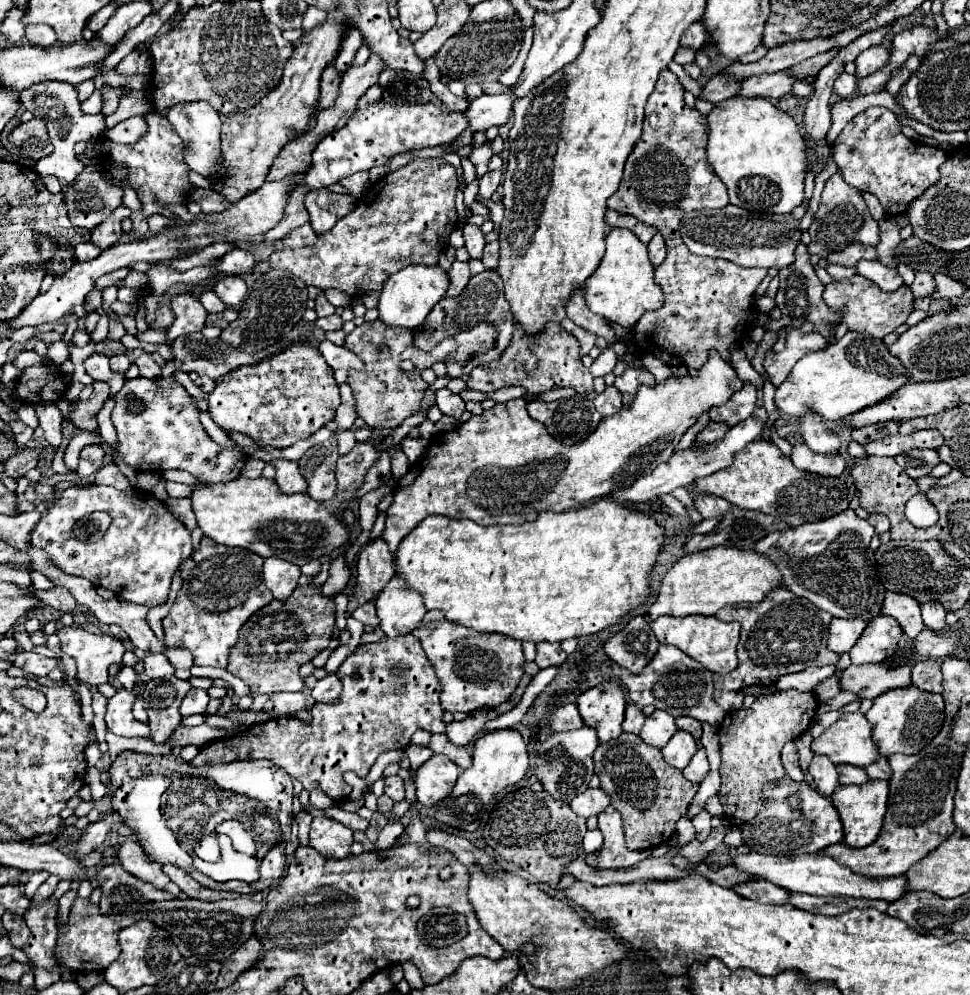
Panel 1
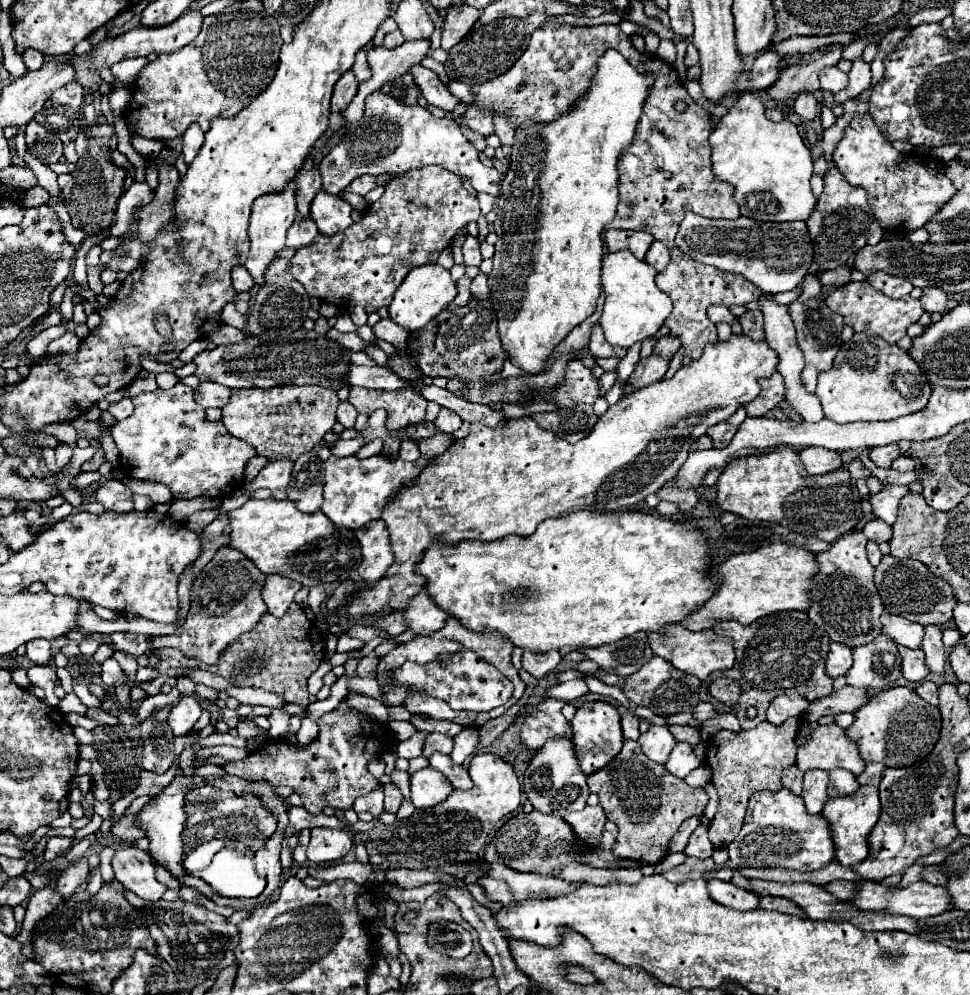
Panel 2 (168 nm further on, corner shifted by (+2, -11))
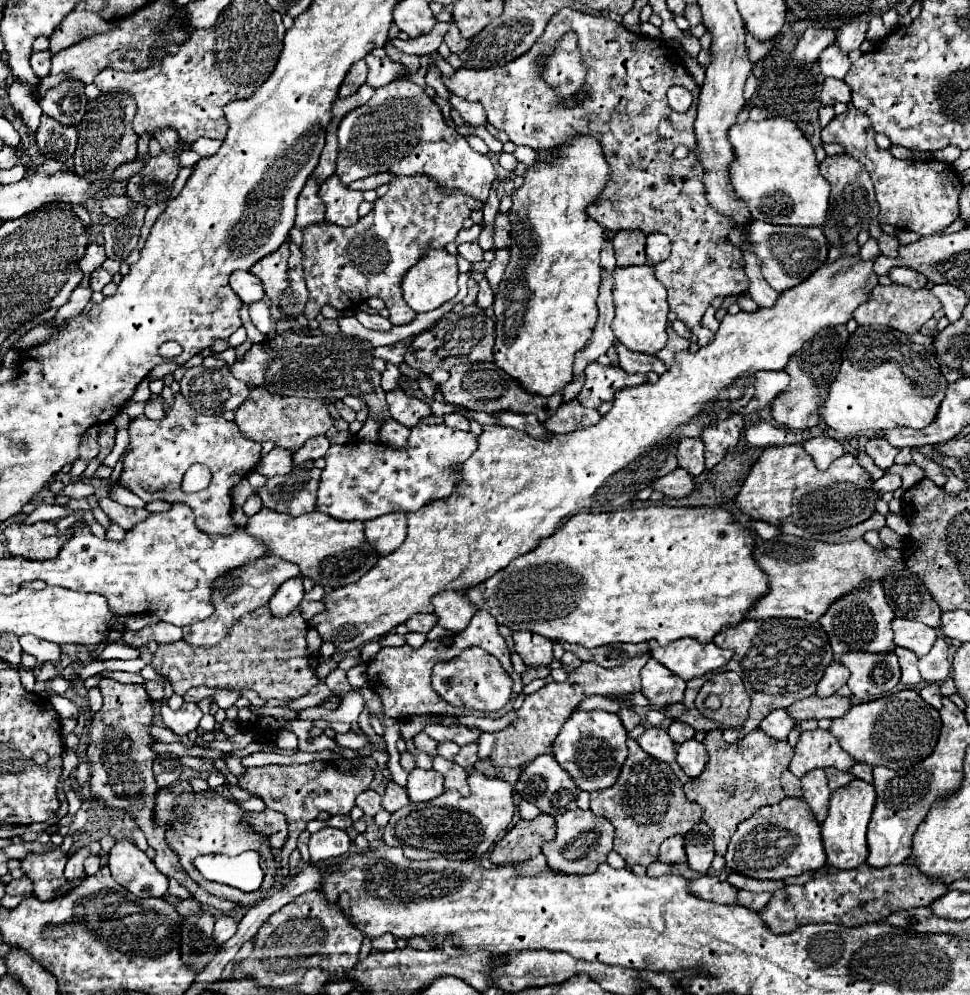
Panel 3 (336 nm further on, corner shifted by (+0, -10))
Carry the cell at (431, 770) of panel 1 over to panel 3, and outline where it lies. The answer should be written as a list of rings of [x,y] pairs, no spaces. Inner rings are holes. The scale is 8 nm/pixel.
[[[415,768],[407,778],[407,794],[411,802],[427,802],[445,792],[443,776],[437,770]]]

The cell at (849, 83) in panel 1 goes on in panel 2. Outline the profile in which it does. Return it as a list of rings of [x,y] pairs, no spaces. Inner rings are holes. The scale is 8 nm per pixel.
[[[825,67],[819,75],[821,81],[821,89],[831,91],[831,93],[839,93],[847,87],[847,73],[839,71],[837,67]]]

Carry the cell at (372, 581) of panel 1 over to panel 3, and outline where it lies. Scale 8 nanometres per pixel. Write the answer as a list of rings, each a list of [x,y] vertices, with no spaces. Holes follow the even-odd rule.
[[[403,512],[379,516],[371,522],[365,522],[365,540],[375,548],[379,556],[387,556],[395,552],[407,532],[407,518]]]

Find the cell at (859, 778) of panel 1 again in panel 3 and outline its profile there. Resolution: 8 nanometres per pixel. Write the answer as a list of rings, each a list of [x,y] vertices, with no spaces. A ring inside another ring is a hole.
[[[825,768],[827,772],[827,780],[829,780],[829,790],[837,790],[841,786],[847,786],[851,780],[853,780],[853,774],[851,772],[841,772],[837,768]]]

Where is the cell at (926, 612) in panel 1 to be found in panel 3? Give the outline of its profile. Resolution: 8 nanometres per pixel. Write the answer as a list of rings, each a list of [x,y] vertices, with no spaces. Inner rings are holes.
[[[937,638],[931,652],[919,658],[919,672],[921,678],[927,682],[939,682],[947,678],[947,674],[951,672],[951,662],[949,662],[949,644],[945,642],[945,638]]]

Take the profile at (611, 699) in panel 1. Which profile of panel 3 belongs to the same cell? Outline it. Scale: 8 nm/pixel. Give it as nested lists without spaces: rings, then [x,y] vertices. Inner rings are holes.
[[[577,710],[563,724],[563,730],[553,744],[553,754],[555,760],[559,760],[559,764],[563,766],[563,770],[567,770],[575,778],[579,790],[593,792],[611,786],[619,776],[619,770],[627,758],[625,742],[627,730],[623,730],[617,714],[605,710]]]

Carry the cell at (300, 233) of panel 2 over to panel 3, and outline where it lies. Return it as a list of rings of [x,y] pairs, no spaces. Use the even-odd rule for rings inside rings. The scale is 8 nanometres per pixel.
[[[309,178],[305,188],[301,190],[299,198],[297,198],[297,220],[295,220],[295,226],[299,230],[311,226],[311,224],[321,224],[325,220],[325,212],[323,212],[323,204],[317,196],[317,190],[319,190],[319,184]]]

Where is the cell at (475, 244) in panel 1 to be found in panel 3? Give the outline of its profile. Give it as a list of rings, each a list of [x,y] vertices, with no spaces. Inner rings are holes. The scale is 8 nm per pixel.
[[[463,242],[463,244],[459,244],[459,254],[465,260],[469,260],[469,262],[483,260],[483,250],[481,250],[481,246],[477,242]]]

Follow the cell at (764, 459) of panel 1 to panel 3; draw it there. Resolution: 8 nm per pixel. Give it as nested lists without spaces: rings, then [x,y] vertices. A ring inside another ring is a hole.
[[[799,444],[769,446],[761,452],[759,460],[751,466],[739,494],[735,496],[735,506],[747,516],[751,516],[753,520],[763,520],[775,526],[793,522],[807,532],[839,532],[843,528],[867,520],[875,512],[875,490],[871,488],[871,484],[873,482],[869,480],[869,474],[857,464],[857,458],[853,454],[843,454],[827,470],[819,472],[811,456]]]

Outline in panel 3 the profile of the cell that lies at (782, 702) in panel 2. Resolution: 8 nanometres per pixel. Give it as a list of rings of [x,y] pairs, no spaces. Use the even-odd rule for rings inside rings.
[[[777,708],[773,710],[763,722],[761,722],[761,730],[765,730],[771,738],[787,738],[787,734],[791,732],[791,728],[795,726],[795,720],[791,718],[791,714],[785,708]]]

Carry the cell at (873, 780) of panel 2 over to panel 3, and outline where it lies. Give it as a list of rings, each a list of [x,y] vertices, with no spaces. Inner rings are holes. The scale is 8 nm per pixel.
[[[855,764],[853,768],[851,768],[851,774],[855,776],[855,778],[861,778],[863,782],[873,782],[873,774],[871,774],[871,770],[873,770],[873,766],[869,766],[869,764]]]

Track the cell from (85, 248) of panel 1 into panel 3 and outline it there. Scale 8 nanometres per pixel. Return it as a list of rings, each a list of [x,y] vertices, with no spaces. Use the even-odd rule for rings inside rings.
[[[95,242],[87,246],[85,256],[83,256],[83,258],[81,258],[81,262],[79,262],[79,268],[81,268],[84,273],[79,286],[84,288],[88,288],[90,286],[91,272],[93,272],[93,270],[97,270],[97,268],[103,264],[103,260],[105,260],[105,258],[107,258],[107,256],[105,256],[103,246],[99,246],[99,244],[95,244]]]

